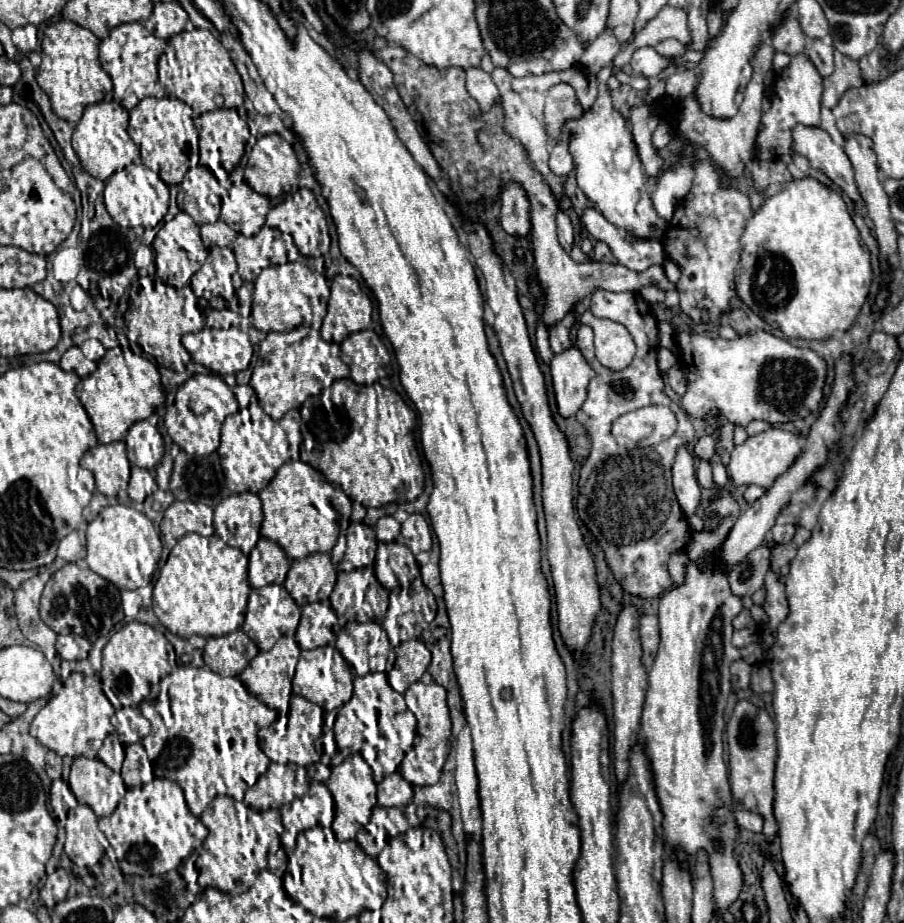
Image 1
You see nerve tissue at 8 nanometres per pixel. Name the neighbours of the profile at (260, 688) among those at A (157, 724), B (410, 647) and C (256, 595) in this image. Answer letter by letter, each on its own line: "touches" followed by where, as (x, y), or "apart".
A: touches (246, 687)
B: apart
C: touches (276, 641)

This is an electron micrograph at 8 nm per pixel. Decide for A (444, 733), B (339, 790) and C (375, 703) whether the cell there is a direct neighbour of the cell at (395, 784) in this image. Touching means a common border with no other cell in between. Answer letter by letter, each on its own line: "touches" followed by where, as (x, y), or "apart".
A: touches (404, 779)
B: touches (376, 795)
C: touches (386, 776)

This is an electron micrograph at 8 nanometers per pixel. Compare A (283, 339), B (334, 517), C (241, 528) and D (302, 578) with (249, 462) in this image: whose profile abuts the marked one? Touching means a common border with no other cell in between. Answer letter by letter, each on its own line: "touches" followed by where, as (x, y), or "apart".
A: touches (268, 414)
B: touches (276, 473)
C: touches (245, 491)
D: apart

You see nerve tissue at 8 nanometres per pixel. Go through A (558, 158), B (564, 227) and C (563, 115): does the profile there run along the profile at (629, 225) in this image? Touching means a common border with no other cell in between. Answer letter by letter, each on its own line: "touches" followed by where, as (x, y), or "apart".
A: touches (570, 152)
B: apart
C: touches (571, 120)

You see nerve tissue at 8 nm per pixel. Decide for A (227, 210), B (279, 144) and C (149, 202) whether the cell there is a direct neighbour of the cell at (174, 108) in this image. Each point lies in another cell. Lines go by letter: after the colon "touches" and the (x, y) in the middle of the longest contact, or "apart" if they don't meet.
A: apart
B: apart
C: touches (156, 173)

